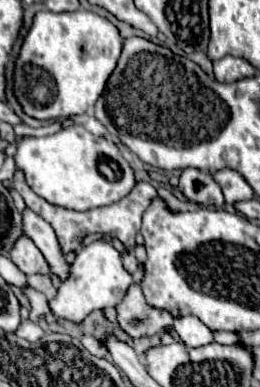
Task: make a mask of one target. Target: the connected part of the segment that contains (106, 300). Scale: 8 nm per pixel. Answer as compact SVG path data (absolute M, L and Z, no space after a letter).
M95 241L95 243L87 245L85 249L81 249L77 253L75 261L71 263L69 279L65 279L57 287L55 295L49 297L49 309L51 309L53 317L77 325L91 311L115 307L123 299L127 287L133 283L131 275L125 271L121 261L123 261L121 253L117 249L113 249L113 245L109 245L109 241Z

